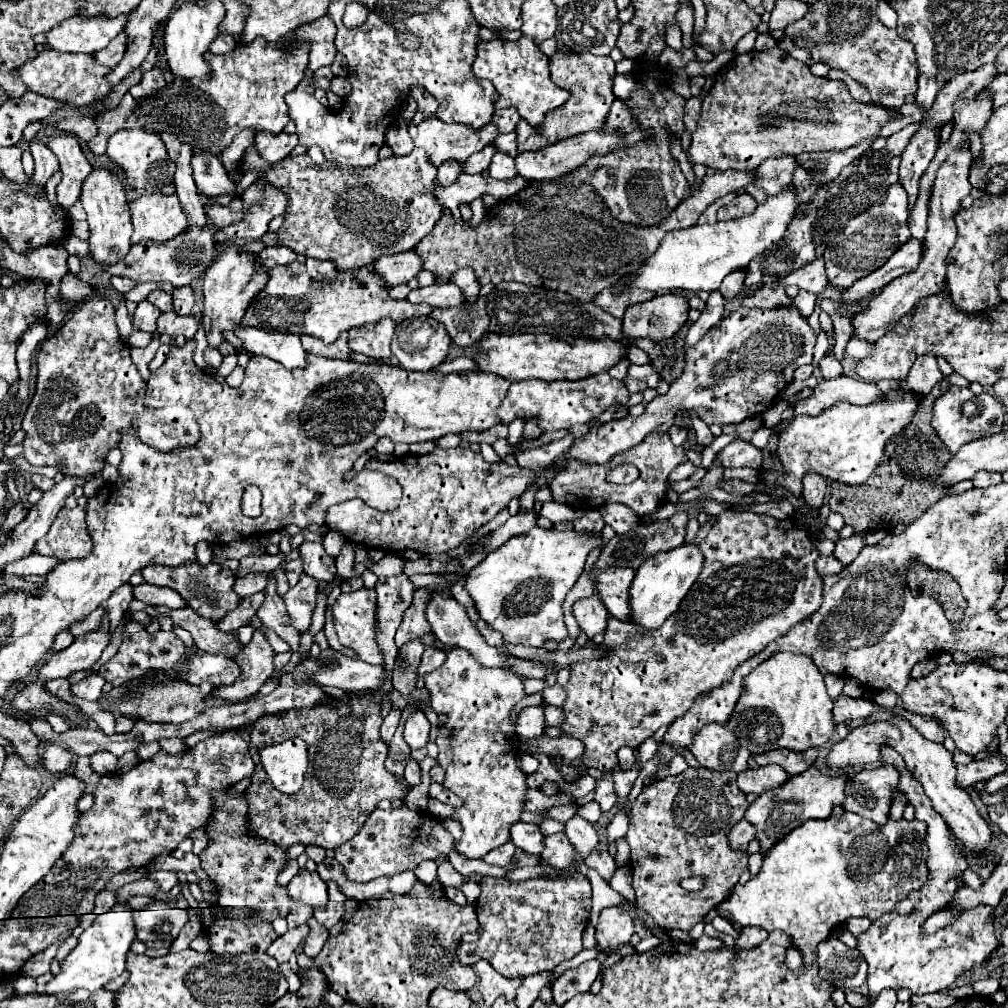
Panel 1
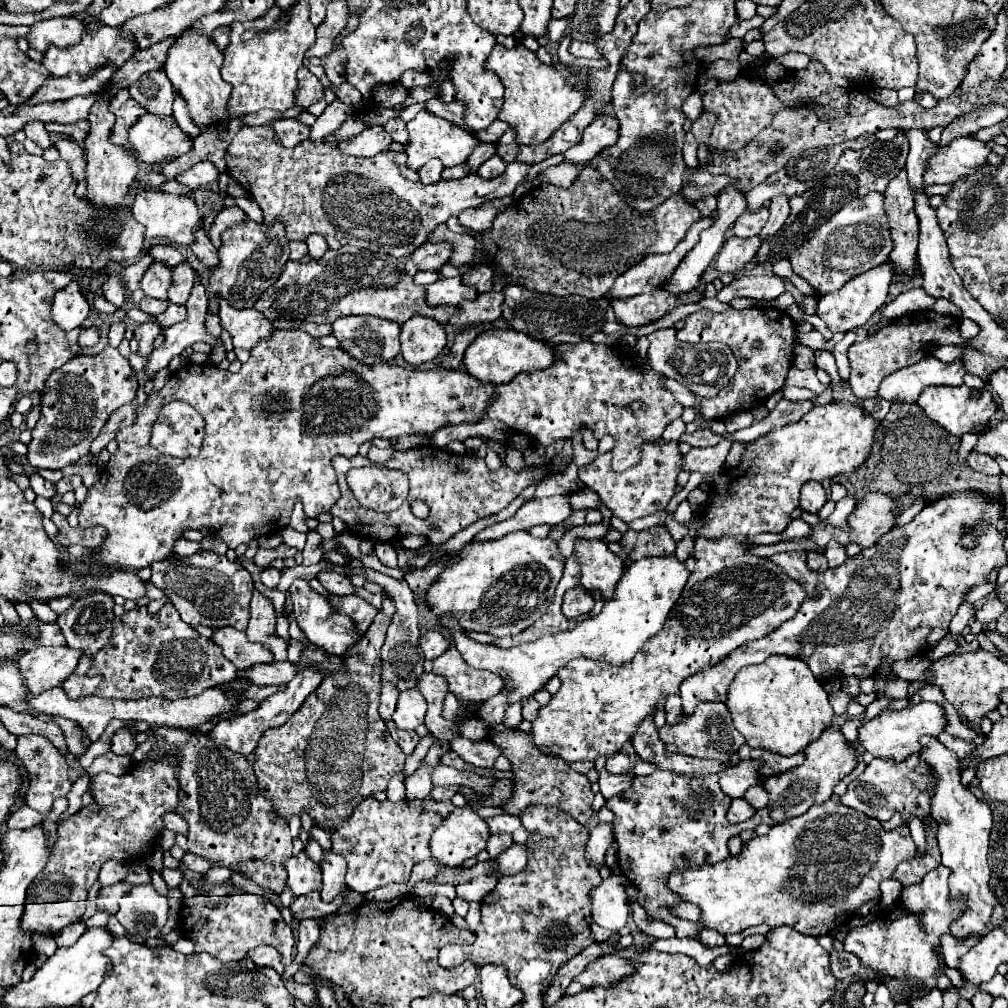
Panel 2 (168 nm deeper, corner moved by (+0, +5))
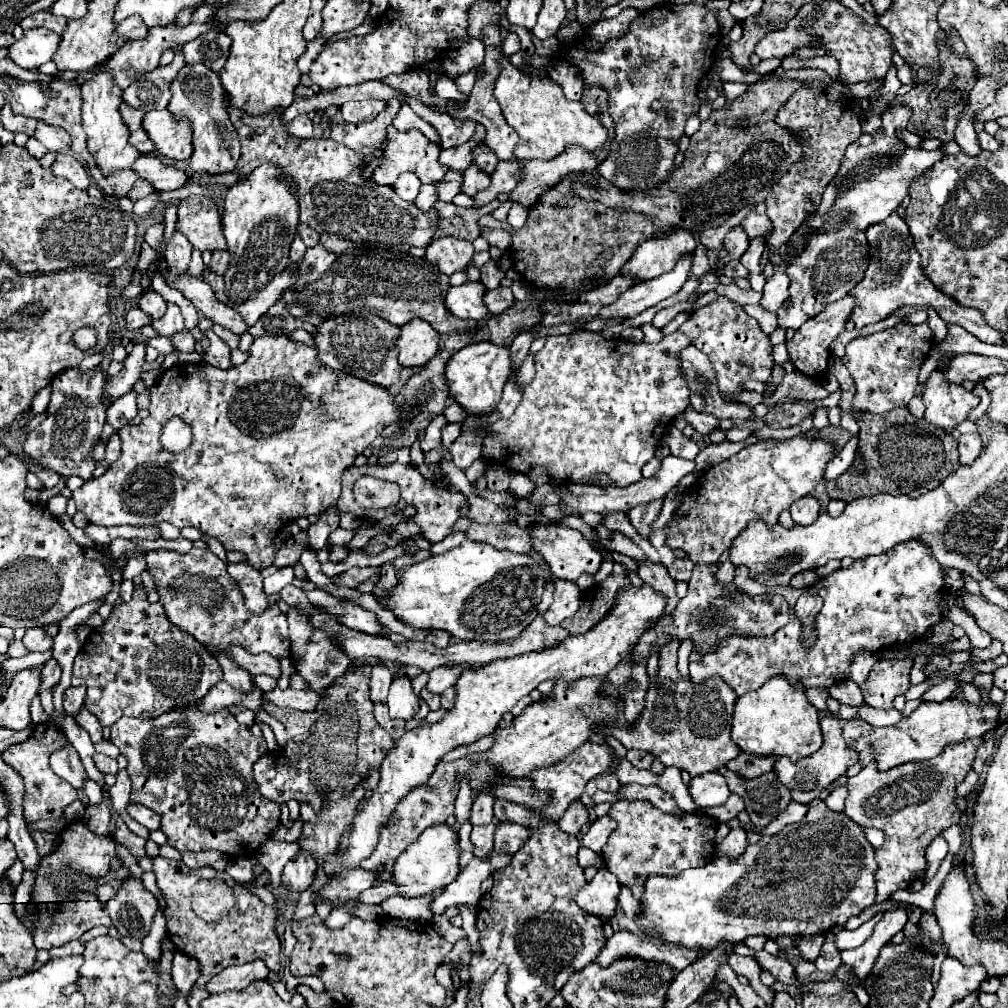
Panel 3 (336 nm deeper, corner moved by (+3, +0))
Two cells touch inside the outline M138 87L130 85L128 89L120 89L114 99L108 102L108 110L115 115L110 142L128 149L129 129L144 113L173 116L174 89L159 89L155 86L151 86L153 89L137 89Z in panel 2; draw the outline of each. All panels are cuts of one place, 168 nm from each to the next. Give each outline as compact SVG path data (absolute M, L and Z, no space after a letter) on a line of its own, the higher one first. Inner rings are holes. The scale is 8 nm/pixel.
M130 85L128 91L132 99L142 105L146 112L160 116L173 116L174 89L137 89L139 86Z
M120 89L116 92L111 102L108 102L108 110L115 115L115 124L113 124L110 142L130 149L128 144L128 132L131 125L142 117L146 110L139 105L135 99L132 99L128 89Z

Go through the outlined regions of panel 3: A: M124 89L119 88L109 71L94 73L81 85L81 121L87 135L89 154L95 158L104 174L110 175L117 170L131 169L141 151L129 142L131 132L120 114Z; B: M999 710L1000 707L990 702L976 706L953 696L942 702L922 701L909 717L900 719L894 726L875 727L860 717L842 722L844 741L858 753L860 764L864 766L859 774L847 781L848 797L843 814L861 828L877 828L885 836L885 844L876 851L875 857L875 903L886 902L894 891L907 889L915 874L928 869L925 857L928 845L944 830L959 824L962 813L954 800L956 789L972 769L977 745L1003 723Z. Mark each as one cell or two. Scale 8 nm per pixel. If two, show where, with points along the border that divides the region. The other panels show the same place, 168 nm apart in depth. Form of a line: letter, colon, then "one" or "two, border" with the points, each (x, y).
A: one
B: two, border (983, 737), (947, 744), (928, 760), (907, 761), (884, 770), (873, 762), (864, 766)

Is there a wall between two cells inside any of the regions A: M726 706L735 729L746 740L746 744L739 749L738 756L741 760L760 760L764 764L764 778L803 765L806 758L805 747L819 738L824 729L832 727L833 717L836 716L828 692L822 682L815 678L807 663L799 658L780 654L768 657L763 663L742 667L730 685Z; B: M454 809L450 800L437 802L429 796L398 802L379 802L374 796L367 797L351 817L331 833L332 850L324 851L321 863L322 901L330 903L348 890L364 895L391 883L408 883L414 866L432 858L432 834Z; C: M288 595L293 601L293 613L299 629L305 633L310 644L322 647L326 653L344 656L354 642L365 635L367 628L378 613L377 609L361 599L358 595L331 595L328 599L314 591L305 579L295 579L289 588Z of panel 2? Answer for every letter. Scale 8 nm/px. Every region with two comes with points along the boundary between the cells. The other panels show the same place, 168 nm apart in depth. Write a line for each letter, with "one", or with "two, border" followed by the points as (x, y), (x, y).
A: two, border (746, 744), (767, 748), (786, 755), (799, 751), (803, 752)
B: two, border (332, 849), (346, 864), (344, 883), (348, 889)
C: two, border (328, 599), (328, 603), (337, 612), (343, 615), (346, 614), (351, 619), (359, 636)

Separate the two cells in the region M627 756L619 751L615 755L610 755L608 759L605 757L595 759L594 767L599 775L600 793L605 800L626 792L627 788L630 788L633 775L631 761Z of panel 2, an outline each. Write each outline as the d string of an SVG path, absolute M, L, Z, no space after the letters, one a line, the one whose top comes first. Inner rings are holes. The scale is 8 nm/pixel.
M621 751L615 755L610 755L606 761L605 769L607 769L609 773L630 774L632 772L631 761L627 756L625 753L621 753Z
M597 757L594 761L594 767L598 773L598 783L600 785L600 793L605 800L611 799L621 792L626 792L630 788L633 775L630 774L614 774L609 773L606 767L605 757Z

